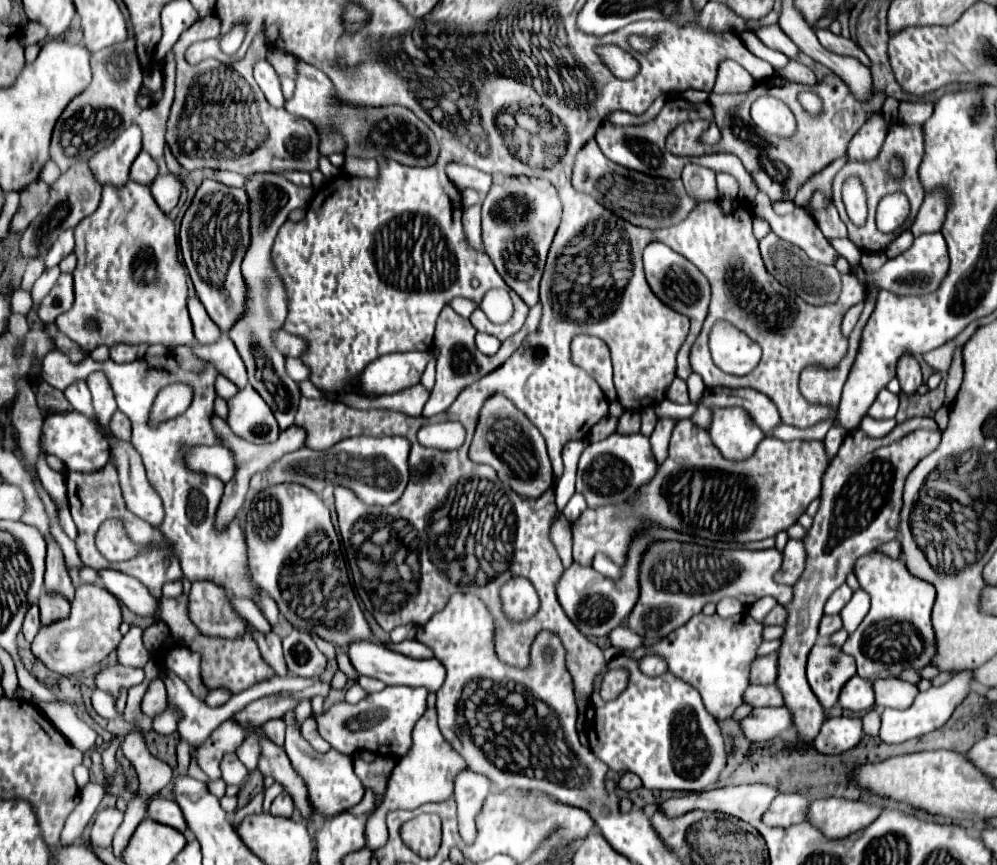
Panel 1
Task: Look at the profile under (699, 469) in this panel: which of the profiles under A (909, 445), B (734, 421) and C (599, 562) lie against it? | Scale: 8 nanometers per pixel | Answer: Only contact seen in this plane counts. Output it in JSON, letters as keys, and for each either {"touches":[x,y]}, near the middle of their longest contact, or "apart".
{"A":{"touches":[821,479]},"B":{"touches":[730,459]},"C":{"touches":[608,556]}}

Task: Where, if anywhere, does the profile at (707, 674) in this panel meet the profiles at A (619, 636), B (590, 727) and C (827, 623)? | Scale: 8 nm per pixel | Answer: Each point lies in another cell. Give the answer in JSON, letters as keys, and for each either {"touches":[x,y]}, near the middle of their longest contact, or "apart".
{"A":{"touches":[625,649]},"B":{"touches":[696,690]},"C":"apart"}

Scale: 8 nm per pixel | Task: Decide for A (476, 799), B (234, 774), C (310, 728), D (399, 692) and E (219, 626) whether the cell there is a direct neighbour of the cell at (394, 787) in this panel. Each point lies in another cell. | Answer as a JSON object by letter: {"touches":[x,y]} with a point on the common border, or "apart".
{"A":{"touches":[455,780]},"B":"apart","C":"apart","D":{"touches":[411,735]},"E":"apart"}

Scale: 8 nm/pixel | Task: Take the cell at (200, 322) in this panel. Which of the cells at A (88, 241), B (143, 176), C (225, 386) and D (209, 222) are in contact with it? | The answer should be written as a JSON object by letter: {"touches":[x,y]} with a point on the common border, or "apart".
{"A":{"touches":[190,319]},"B":"apart","C":"apart","D":{"touches":[207,313]}}

